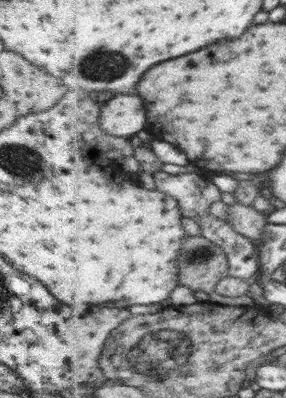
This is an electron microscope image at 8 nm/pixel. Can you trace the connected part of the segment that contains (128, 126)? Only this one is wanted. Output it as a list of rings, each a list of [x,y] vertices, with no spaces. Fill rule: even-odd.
[[[118,96],[116,100],[108,100],[100,116],[100,126],[112,135],[119,137],[135,137],[148,124],[146,100],[142,96]]]

